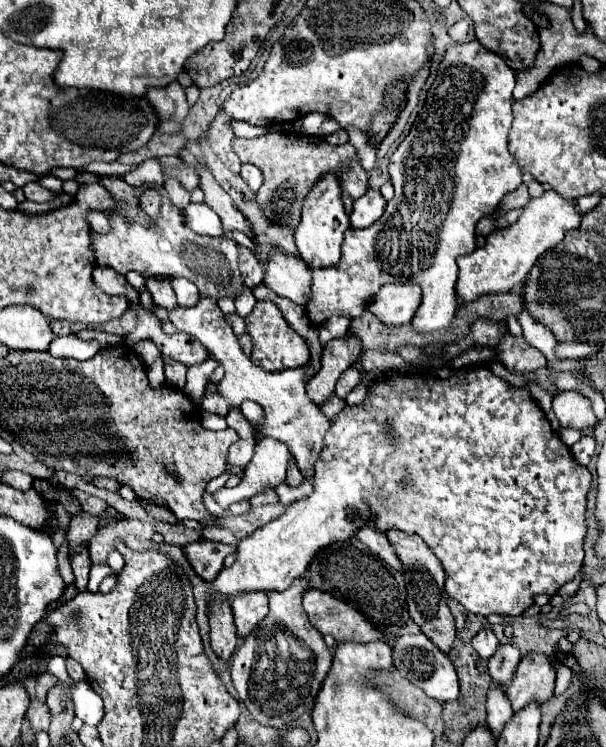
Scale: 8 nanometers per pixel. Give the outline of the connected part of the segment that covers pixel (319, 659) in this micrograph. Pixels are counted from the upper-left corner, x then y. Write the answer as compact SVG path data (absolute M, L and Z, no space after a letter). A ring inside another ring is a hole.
M295 580L283 592L271 592L269 616L237 644L231 658L231 680L237 688L239 700L249 710L253 720L263 726L287 728L301 714L309 712L315 696L331 668L331 650L323 642L323 636L309 624L305 610L301 608L301 594L309 588L303 580Z

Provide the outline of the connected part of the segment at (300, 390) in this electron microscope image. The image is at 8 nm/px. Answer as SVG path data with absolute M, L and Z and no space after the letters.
M199 300L197 306L191 308L181 308L177 306L173 312L169 312L169 320L175 324L175 328L183 334L189 334L197 338L225 368L225 378L221 380L219 386L219 396L207 396L201 400L201 408L207 412L215 412L225 416L231 406L239 406L245 400L253 400L263 406L265 410L265 424L263 424L263 434L285 444L289 454L295 458L297 468L301 470L303 478L309 480L311 484L315 482L315 462L321 456L323 450L323 438L331 428L331 422L319 406L315 406L307 394L305 394L305 376L307 368L293 368L293 370L283 370L283 372L265 372L261 366L257 366L239 346L231 326L227 324L223 312L213 300Z

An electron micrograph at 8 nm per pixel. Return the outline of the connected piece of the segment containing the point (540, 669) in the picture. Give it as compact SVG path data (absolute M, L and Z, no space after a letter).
M541 654L523 658L517 666L513 682L507 688L507 700L511 702L513 714L535 700L539 700L539 704L547 702L553 696L553 688L555 672L551 668L551 660Z

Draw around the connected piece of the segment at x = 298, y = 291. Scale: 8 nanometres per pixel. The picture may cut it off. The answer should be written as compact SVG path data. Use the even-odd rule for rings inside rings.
M275 252L265 266L265 286L295 304L307 306L311 302L311 272L299 256Z

